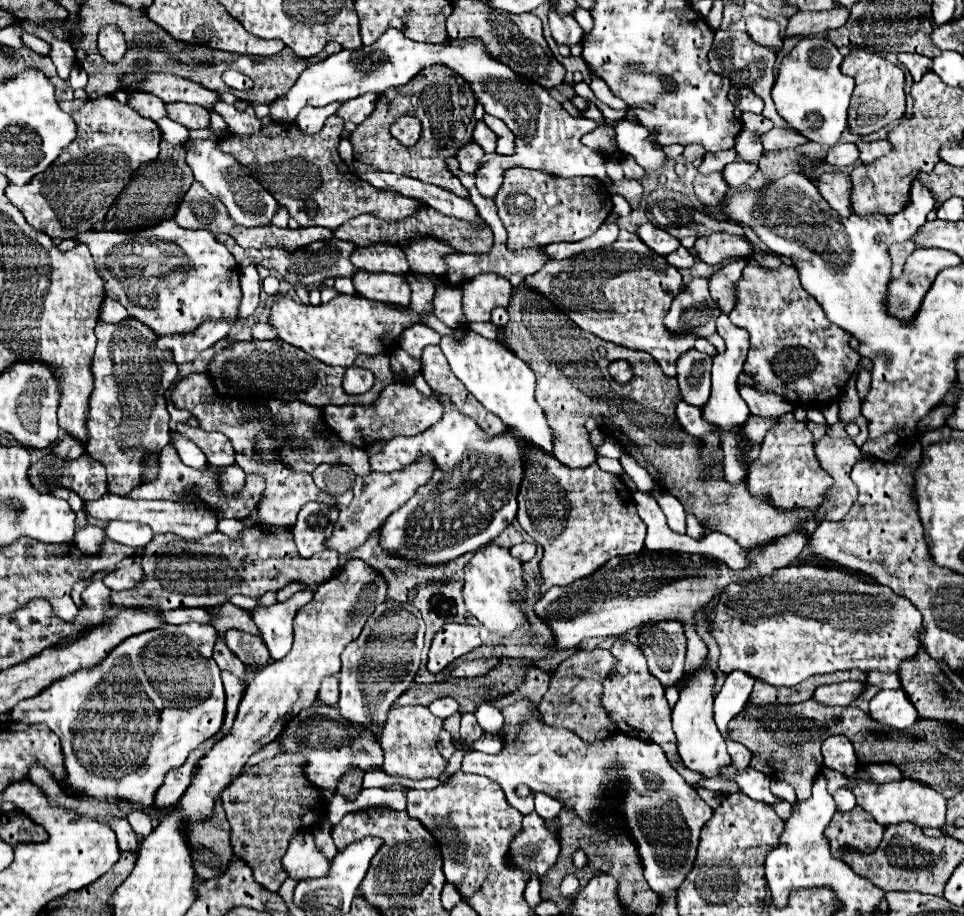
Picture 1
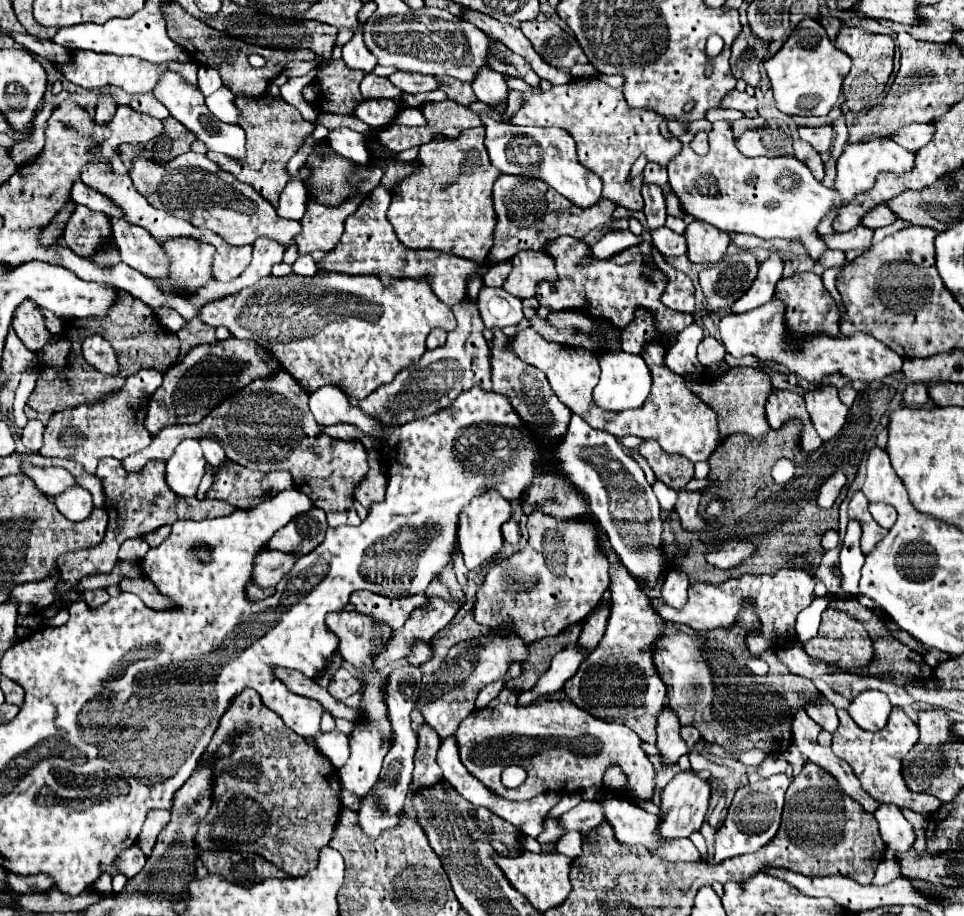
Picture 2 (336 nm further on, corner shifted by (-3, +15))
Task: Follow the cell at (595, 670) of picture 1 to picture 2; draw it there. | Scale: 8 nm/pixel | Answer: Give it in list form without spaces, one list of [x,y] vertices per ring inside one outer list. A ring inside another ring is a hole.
[[[603,605],[601,611],[591,613],[589,619],[587,619],[585,625],[583,625],[583,631],[581,631],[581,637],[579,637],[579,641],[577,641],[577,647],[583,649],[583,651],[593,651],[593,649],[597,647],[597,643],[601,641],[603,633],[605,633],[607,619],[609,619],[609,609],[607,609],[607,605]]]

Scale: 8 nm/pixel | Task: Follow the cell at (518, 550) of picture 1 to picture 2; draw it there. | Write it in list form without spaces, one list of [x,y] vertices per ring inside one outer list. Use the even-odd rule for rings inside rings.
[[[515,519],[507,521],[507,525],[503,525],[503,539],[505,539],[505,543],[511,543],[511,545],[517,545],[521,541],[521,529]]]

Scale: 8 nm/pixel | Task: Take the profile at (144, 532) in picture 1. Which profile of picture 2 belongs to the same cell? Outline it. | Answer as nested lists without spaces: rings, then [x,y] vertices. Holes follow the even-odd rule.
[[[75,485],[73,489],[67,489],[59,497],[55,497],[55,505],[71,521],[83,521],[93,511],[91,493],[79,485]]]

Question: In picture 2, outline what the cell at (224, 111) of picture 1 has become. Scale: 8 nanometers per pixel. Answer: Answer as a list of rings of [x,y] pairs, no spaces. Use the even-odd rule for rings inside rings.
[[[73,51],[73,59],[69,65],[57,65],[67,81],[81,85],[83,89],[101,89],[103,85],[117,85],[125,89],[127,93],[153,93],[153,89],[159,83],[159,77],[167,71],[179,73],[185,83],[197,87],[197,65],[195,63],[167,63],[167,65],[151,65],[149,61],[143,61],[139,57],[119,57],[109,53],[95,53],[95,51]]]

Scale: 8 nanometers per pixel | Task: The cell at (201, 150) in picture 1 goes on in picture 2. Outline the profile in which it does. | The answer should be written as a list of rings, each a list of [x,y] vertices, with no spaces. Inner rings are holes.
[[[165,73],[165,77],[159,81],[159,85],[155,87],[153,93],[171,111],[171,117],[175,117],[179,123],[183,123],[199,141],[203,141],[207,145],[209,151],[217,151],[217,153],[223,153],[223,155],[227,155],[231,159],[239,159],[239,161],[245,157],[245,133],[243,133],[241,125],[223,123],[217,117],[213,117],[209,107],[205,105],[203,93],[191,85],[183,85],[183,79],[177,73]]]

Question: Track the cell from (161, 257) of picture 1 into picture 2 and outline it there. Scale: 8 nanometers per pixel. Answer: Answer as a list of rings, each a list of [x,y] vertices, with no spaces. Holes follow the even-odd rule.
[[[175,237],[163,241],[161,249],[169,259],[169,275],[167,279],[155,279],[155,283],[163,293],[175,293],[175,287],[195,293],[213,279],[215,247],[211,243],[193,237]]]

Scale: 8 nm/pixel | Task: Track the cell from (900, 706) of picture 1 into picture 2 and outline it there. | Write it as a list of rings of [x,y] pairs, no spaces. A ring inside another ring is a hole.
[[[863,691],[853,699],[853,703],[849,707],[849,715],[861,729],[879,731],[887,725],[891,709],[893,709],[893,705],[885,693]]]

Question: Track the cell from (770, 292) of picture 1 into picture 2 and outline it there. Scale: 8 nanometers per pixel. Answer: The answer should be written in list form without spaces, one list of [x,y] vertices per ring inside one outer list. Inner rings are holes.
[[[795,273],[777,283],[775,295],[785,303],[785,327],[795,335],[839,335],[839,309],[823,285],[823,279],[815,273]]]

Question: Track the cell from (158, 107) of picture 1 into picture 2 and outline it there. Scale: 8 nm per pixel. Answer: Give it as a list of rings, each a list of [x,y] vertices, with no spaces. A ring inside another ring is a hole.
[[[99,93],[97,107],[95,107],[95,121],[101,121],[101,123],[112,121],[117,107],[119,107],[119,103],[109,93]]]

